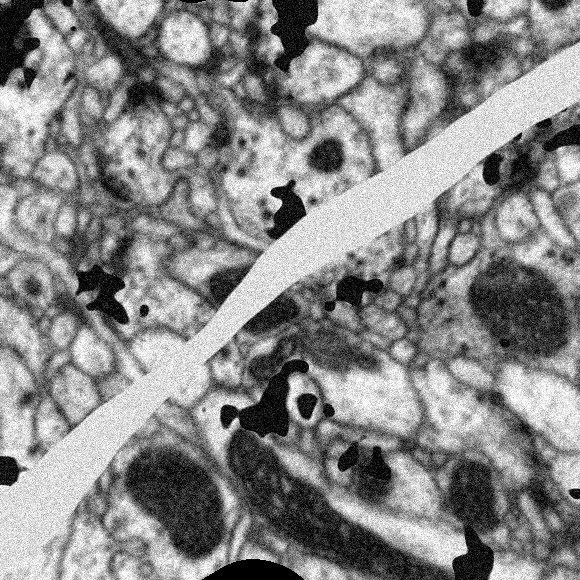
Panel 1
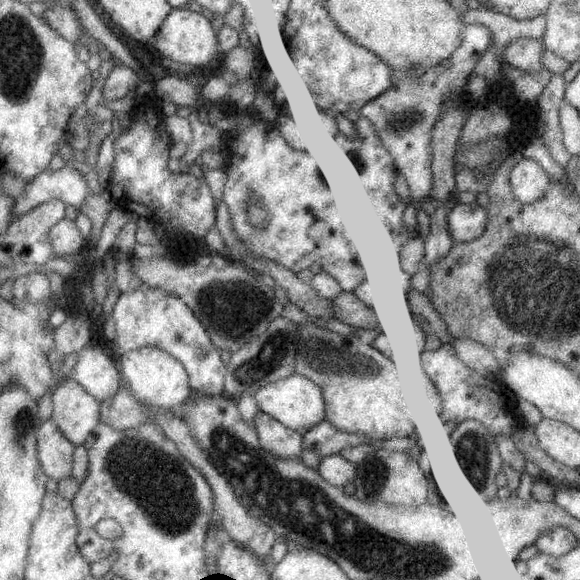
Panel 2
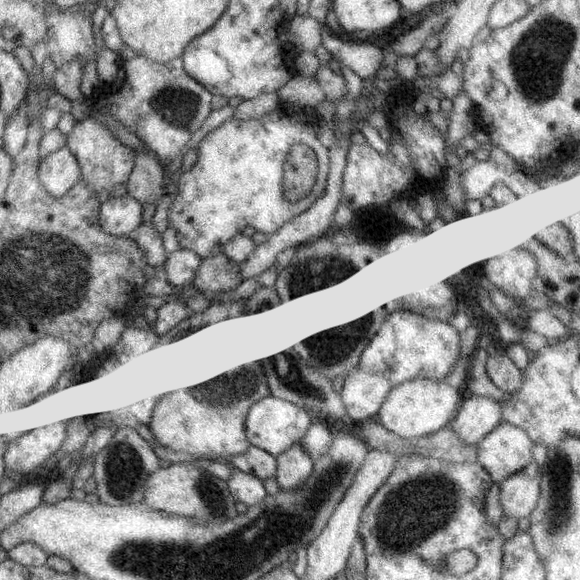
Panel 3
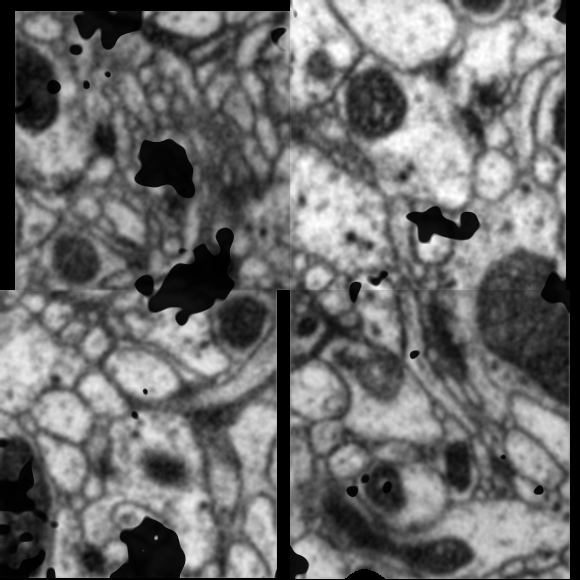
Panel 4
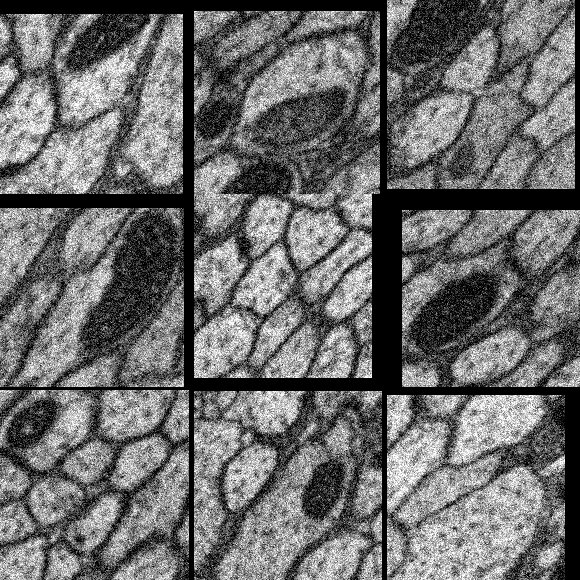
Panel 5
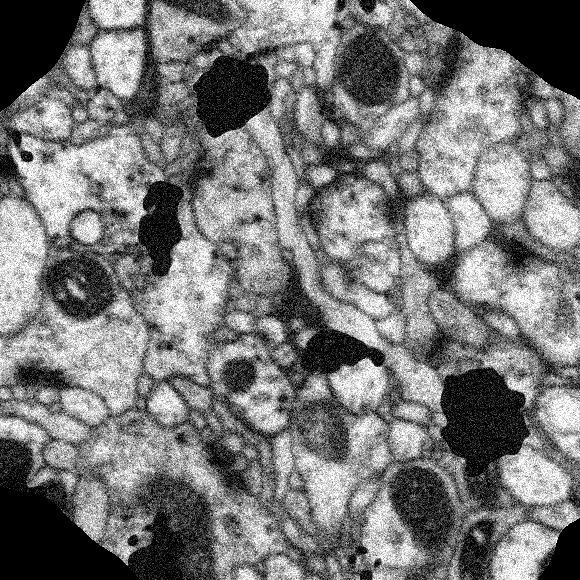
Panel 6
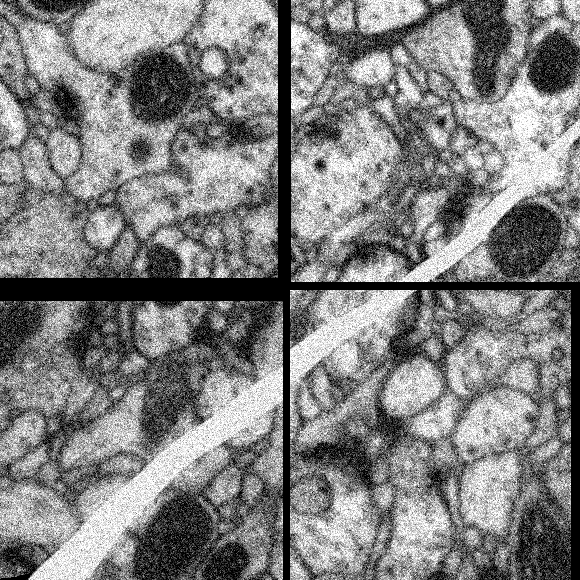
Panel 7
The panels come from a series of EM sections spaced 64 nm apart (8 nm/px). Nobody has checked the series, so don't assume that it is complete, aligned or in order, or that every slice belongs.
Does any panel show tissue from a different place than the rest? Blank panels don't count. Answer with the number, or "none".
5

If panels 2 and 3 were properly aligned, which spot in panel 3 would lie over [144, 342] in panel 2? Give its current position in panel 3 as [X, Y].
[429, 372]

